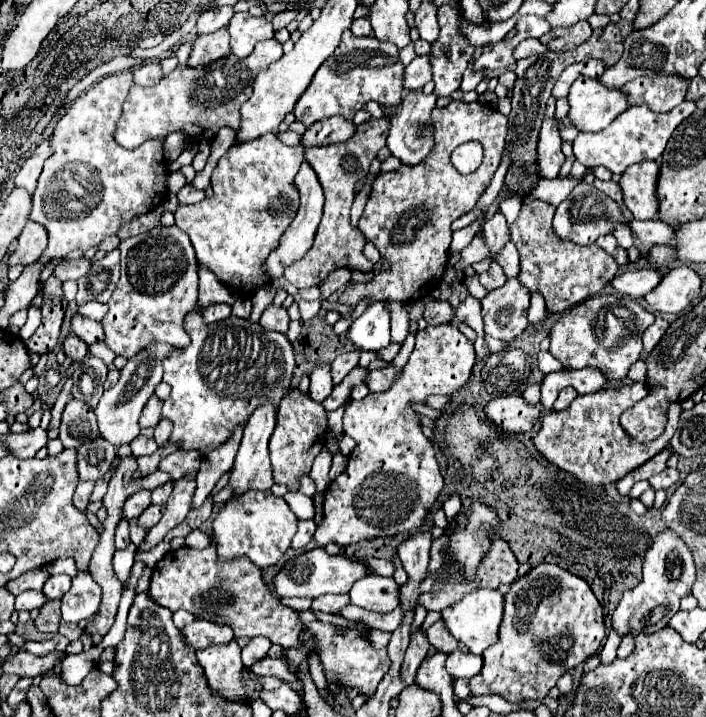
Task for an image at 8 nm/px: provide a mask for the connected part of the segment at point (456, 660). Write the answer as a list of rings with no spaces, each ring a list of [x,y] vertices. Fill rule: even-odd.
[[[456,649],[456,653],[448,655],[446,669],[454,677],[470,679],[470,677],[474,677],[474,675],[480,673],[480,669],[482,669],[482,657],[474,655],[474,653],[464,653],[464,651]]]

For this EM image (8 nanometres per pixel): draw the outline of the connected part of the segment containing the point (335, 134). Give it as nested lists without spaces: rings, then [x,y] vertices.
[[[328,117],[306,129],[306,133],[302,135],[302,145],[340,143],[340,141],[348,141],[354,133],[356,133],[356,125],[352,123],[352,119]]]

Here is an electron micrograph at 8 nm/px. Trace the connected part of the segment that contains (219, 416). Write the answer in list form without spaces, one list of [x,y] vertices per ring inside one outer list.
[[[192,311],[188,313],[188,317],[184,317],[184,329],[190,335],[192,343],[184,349],[172,349],[164,359],[164,381],[172,387],[172,393],[164,401],[162,417],[174,423],[174,431],[170,437],[172,443],[182,441],[182,449],[198,449],[206,455],[214,447],[222,445],[232,435],[238,423],[248,421],[248,417],[260,403],[272,401],[274,405],[280,405],[290,387],[292,371],[296,365],[294,349],[282,333],[266,331],[258,323],[238,319],[234,315],[218,323],[204,323],[200,311]]]

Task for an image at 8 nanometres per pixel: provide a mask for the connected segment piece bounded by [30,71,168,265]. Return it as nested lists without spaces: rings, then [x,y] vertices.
[[[120,71],[104,77],[86,95],[78,97],[66,115],[58,121],[50,141],[54,155],[46,159],[38,177],[34,207],[30,219],[44,225],[48,247],[38,263],[66,257],[72,251],[88,251],[108,235],[116,235],[120,225],[132,217],[152,211],[166,197],[166,163],[160,139],[150,139],[138,149],[128,151],[114,141],[116,121],[122,103],[134,85],[132,71]]]

